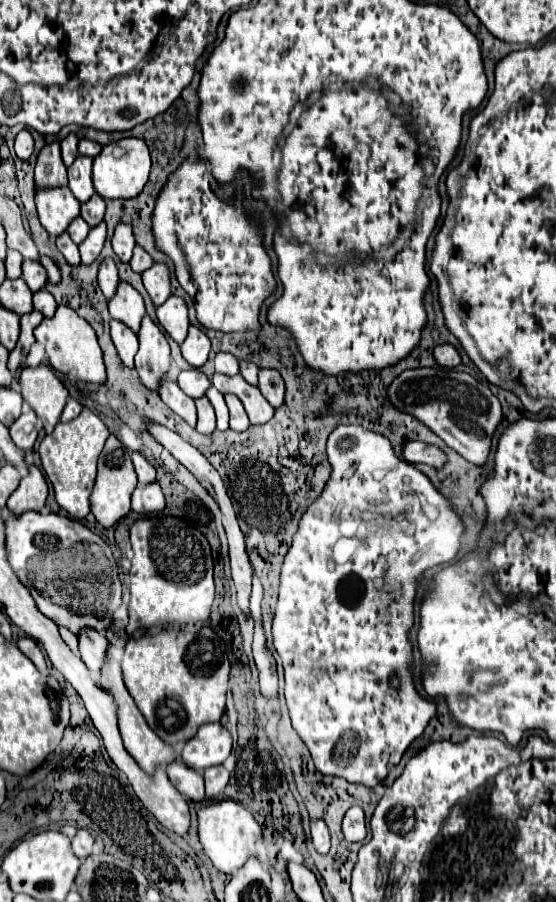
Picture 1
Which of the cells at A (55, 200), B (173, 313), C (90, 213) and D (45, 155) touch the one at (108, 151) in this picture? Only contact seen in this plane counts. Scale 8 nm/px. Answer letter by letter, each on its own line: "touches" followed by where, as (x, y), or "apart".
A: apart
B: apart
C: touches (100, 196)
D: apart

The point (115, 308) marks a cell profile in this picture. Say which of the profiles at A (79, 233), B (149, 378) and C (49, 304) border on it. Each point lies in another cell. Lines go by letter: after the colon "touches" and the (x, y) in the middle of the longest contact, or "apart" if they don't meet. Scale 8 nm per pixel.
A: apart
B: touches (140, 324)
C: apart

